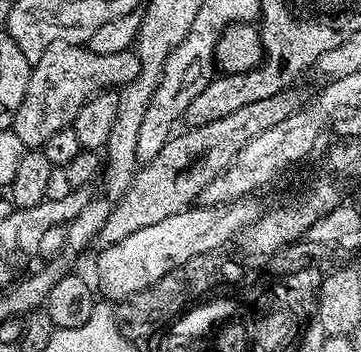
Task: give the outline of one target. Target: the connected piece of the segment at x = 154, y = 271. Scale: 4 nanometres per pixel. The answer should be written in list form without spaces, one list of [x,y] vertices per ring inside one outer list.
[[[250,196],[219,206],[197,204],[175,216],[167,216],[167,220],[159,220],[159,224],[131,232],[131,236],[119,240],[119,244],[104,247],[97,258],[97,282],[95,278],[100,297],[114,304],[122,302],[124,298],[135,296],[135,292],[143,292],[143,288],[151,288],[151,284],[163,280],[163,276],[179,264],[187,264],[187,260],[195,256],[225,248],[232,238],[234,241],[241,231],[261,217],[263,206],[257,200]]]

